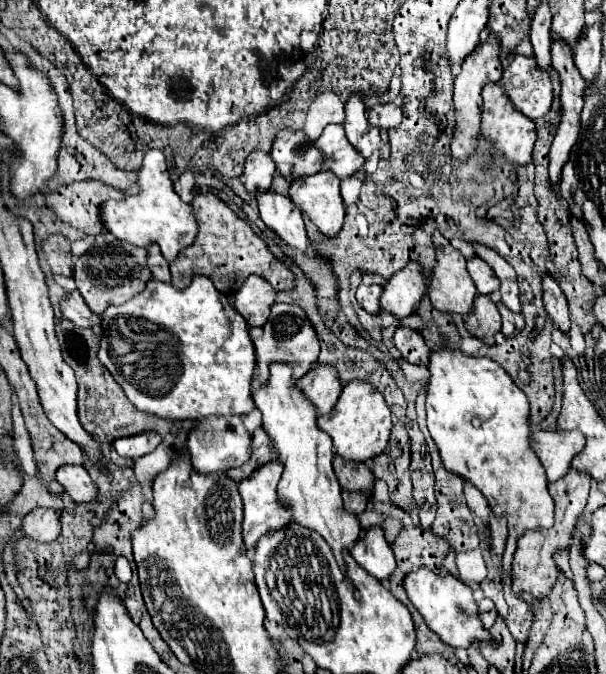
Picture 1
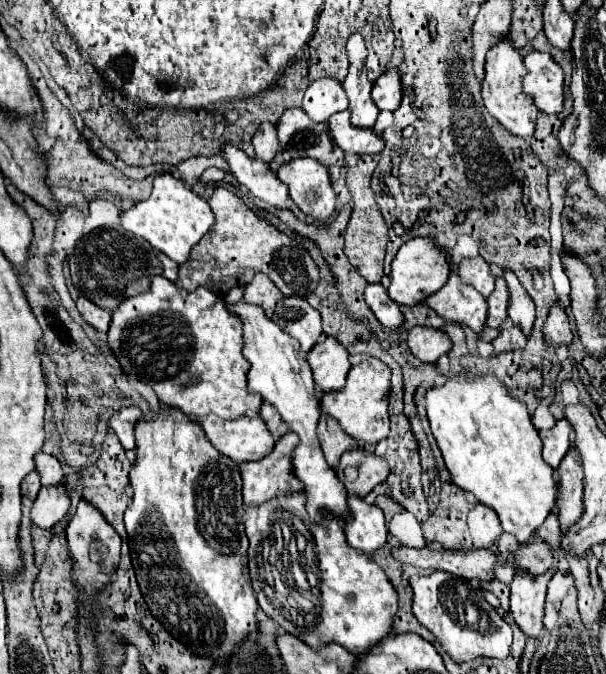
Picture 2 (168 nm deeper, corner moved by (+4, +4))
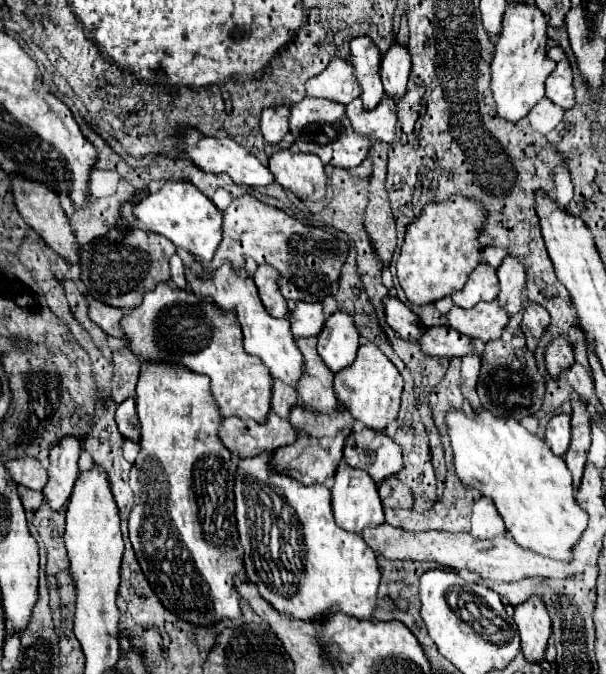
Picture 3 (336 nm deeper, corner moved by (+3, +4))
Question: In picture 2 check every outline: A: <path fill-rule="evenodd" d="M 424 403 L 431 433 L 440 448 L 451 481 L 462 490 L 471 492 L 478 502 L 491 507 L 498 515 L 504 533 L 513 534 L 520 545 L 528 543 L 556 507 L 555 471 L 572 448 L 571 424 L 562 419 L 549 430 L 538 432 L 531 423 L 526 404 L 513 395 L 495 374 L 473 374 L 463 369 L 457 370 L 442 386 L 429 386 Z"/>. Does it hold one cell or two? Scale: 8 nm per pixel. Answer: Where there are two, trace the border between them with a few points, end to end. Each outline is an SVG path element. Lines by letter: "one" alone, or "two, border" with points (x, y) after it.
A: two, border (538, 432), (541, 440), (542, 459), (554, 472)

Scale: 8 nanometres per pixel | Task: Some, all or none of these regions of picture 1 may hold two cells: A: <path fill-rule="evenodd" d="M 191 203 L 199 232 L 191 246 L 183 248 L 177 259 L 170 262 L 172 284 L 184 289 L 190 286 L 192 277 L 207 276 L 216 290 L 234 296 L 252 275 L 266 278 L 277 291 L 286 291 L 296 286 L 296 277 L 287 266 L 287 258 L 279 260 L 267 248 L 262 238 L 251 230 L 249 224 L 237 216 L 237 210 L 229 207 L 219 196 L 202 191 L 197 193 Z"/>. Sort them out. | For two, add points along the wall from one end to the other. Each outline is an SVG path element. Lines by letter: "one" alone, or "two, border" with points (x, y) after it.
A: one

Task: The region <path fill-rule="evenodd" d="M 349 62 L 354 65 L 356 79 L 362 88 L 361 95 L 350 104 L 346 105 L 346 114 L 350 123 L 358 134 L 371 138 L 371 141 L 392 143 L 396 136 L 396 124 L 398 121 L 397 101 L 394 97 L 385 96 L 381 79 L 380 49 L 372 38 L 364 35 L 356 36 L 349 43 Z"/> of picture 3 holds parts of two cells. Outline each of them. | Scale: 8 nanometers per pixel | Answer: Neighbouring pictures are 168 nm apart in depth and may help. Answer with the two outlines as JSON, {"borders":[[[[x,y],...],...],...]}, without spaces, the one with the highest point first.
{"borders":[[[[360,35],[351,40],[349,51],[349,62],[354,65],[356,79],[362,88],[359,98],[365,110],[373,110],[385,96],[380,71],[380,49],[372,38]]],[[[383,96],[373,110],[365,110],[362,99],[355,98],[346,105],[346,114],[358,134],[370,137],[373,142],[394,141],[398,121],[397,101],[394,97]]]]}

